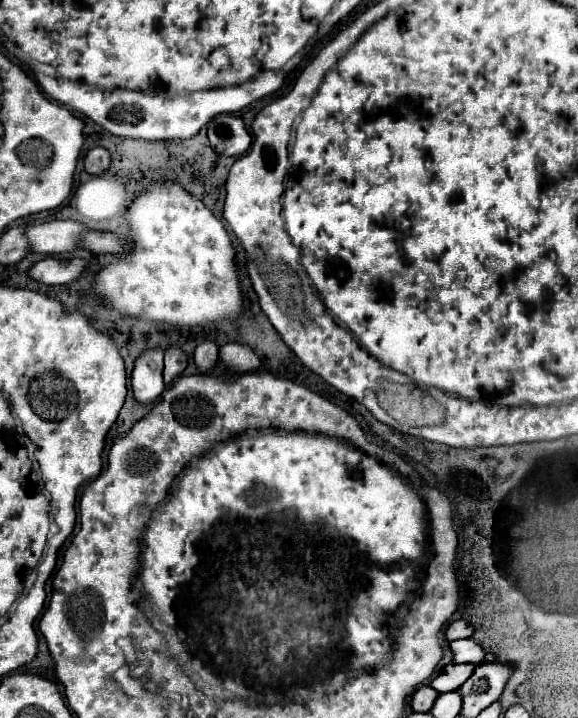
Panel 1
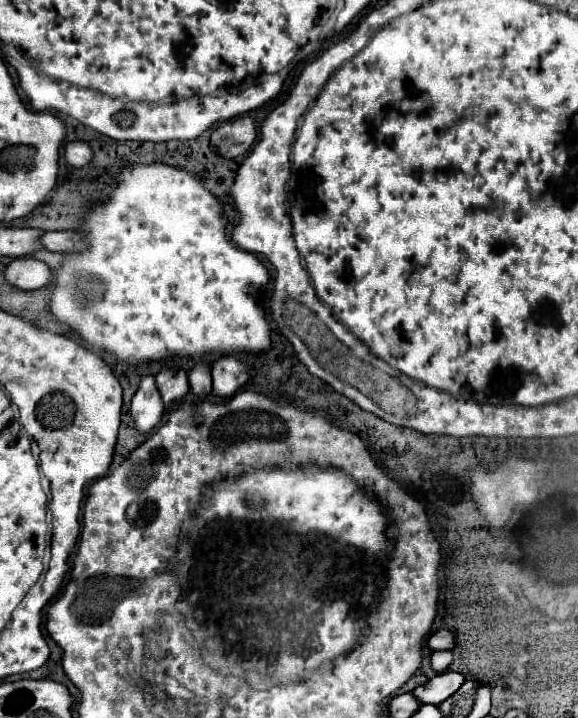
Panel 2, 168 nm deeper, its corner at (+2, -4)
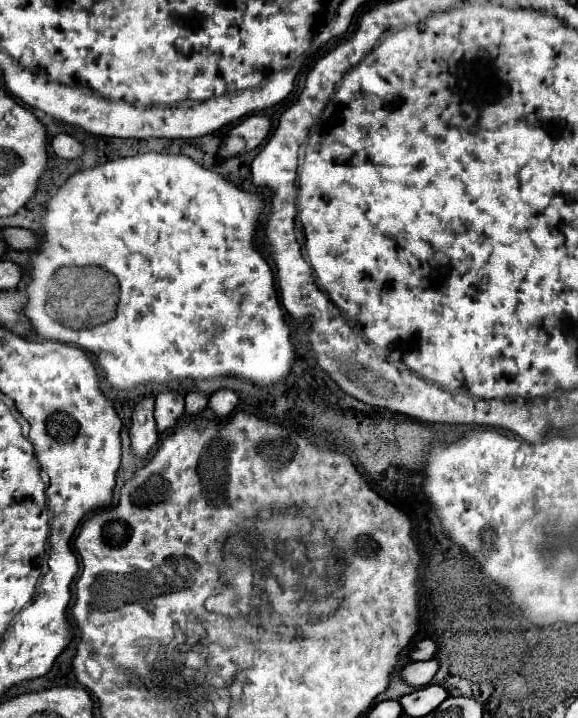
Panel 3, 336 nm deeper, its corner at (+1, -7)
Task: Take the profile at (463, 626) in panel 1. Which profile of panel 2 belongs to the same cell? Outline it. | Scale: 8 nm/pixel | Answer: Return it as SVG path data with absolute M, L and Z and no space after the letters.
M440 629L440 631L436 631L436 633L430 635L428 647L430 647L432 651L452 649L452 647L454 647L454 637L452 637L452 633L450 633L448 629Z

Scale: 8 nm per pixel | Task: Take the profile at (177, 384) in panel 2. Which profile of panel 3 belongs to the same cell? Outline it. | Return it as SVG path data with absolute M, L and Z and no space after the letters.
M159 392L155 396L155 420L157 420L157 430L163 432L181 418L185 412L185 394L183 392Z

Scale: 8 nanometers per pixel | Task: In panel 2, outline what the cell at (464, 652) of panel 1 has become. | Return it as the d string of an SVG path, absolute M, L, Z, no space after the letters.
M436 651L430 655L430 667L436 673L442 673L448 669L448 665L452 663L452 653L450 651Z

